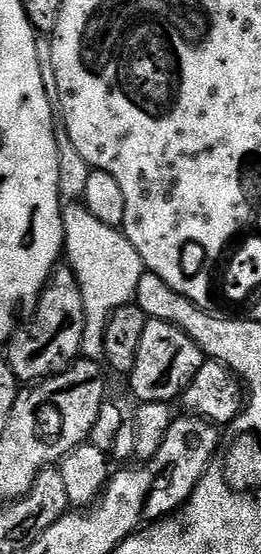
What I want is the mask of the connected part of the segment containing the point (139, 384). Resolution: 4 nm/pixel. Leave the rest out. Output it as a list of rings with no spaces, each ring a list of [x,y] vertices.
[[[148,319],[145,332],[141,334],[135,364],[129,373],[131,392],[139,404],[178,401],[189,382],[193,382],[197,370],[201,370],[204,359],[203,348],[197,346],[185,330],[164,320]]]

